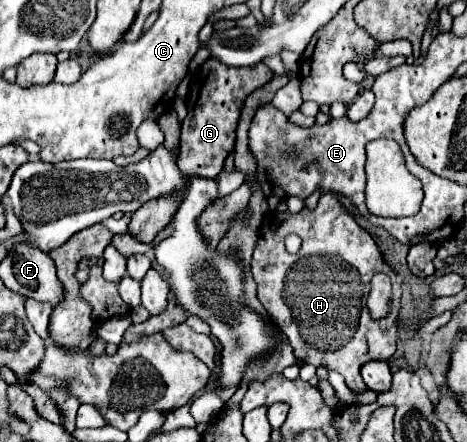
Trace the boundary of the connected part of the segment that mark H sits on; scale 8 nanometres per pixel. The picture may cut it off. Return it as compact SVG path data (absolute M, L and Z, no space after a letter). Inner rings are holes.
M322 193L314 209L304 207L300 213L268 213L258 231L252 255L252 275L258 285L260 303L278 327L284 329L298 361L338 371L344 375L346 385L358 391L366 389L360 367L374 359L388 361L394 355L402 287L372 235L356 223L334 193ZM288 233L302 237L302 247L296 255L290 255L284 249L284 237ZM378 271L392 279L394 297L390 315L382 321L372 321L366 297L370 279ZM336 339L348 341L336 345Z

